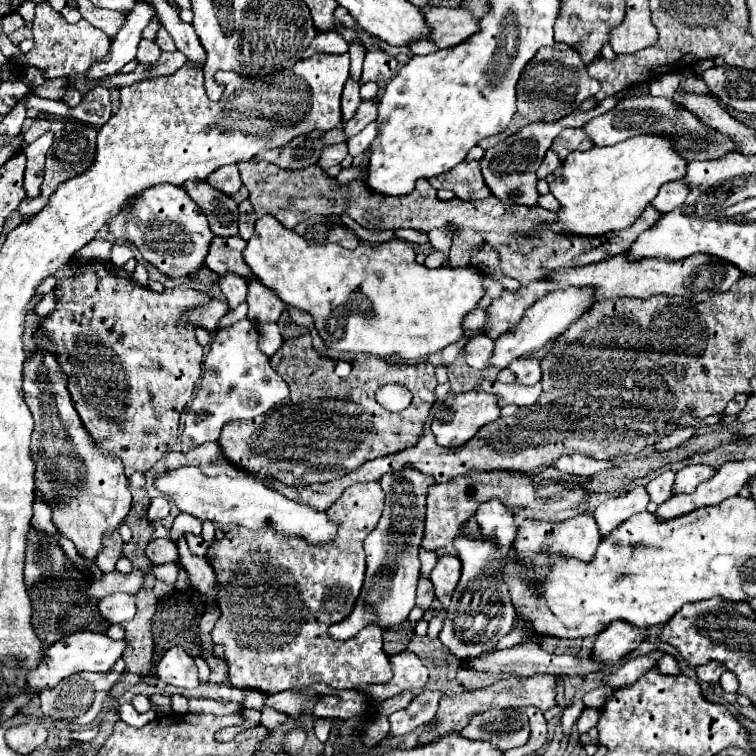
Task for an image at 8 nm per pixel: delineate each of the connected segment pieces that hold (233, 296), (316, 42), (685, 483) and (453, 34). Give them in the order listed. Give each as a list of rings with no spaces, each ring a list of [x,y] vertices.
[[[234,272],[220,276],[220,290],[224,292],[230,308],[236,308],[246,300],[246,280],[242,276],[236,276]]]
[[[318,32],[312,40],[308,52],[324,52],[324,54],[344,54],[348,52],[346,40],[336,32]]]
[[[686,466],[680,472],[676,472],[676,482],[674,482],[674,494],[692,494],[700,482],[710,478],[714,474],[712,466]]]
[[[426,8],[422,14],[430,28],[428,40],[438,48],[450,48],[464,42],[476,32],[478,26],[478,20],[474,20],[464,8]]]

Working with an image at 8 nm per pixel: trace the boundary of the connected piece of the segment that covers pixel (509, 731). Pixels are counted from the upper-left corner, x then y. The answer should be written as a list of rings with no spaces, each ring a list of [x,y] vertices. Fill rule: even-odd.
[[[518,708],[506,710],[488,710],[484,714],[476,714],[468,726],[464,726],[458,736],[468,740],[486,740],[500,752],[510,748],[524,746],[530,738],[528,716]]]

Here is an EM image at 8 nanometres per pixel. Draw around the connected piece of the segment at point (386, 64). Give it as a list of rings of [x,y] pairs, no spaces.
[[[368,50],[364,58],[364,70],[362,70],[362,82],[380,82],[388,80],[396,74],[398,62],[394,56],[390,56],[384,50]]]

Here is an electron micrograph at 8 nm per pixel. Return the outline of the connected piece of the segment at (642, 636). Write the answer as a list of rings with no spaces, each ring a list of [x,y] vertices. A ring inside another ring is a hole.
[[[614,620],[604,632],[596,636],[592,656],[604,660],[610,666],[616,666],[626,654],[636,650],[648,636],[648,628],[632,628],[622,620]]]

